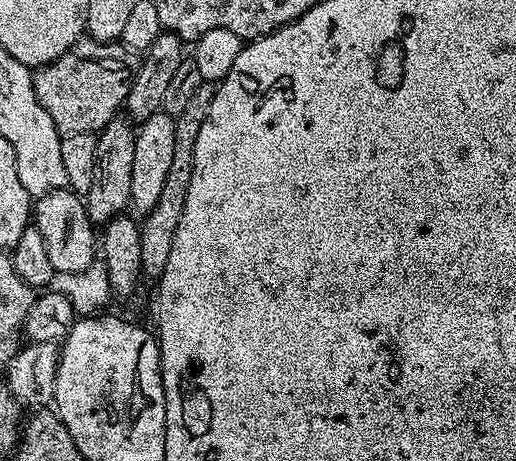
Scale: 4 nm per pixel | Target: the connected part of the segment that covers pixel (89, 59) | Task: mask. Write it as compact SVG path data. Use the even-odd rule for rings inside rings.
M82 37L67 49L67 53L34 74L35 97L39 97L39 105L51 113L51 121L55 121L62 135L96 133L118 118L134 74L135 55L124 43L100 43L93 38Z

